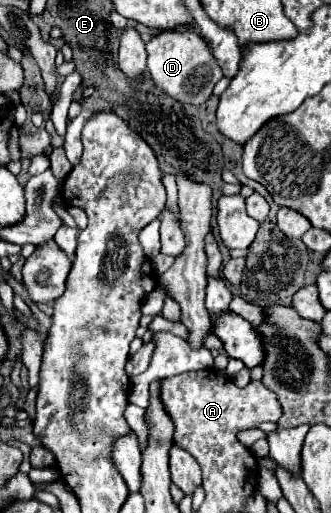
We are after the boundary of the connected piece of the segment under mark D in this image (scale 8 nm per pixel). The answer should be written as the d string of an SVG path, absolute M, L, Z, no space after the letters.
M189 30L177 32L159 32L147 44L147 72L169 98L175 98L179 104L201 106L209 100L213 86L221 80L221 68L215 58L209 54L209 48L199 38L199 34Z

